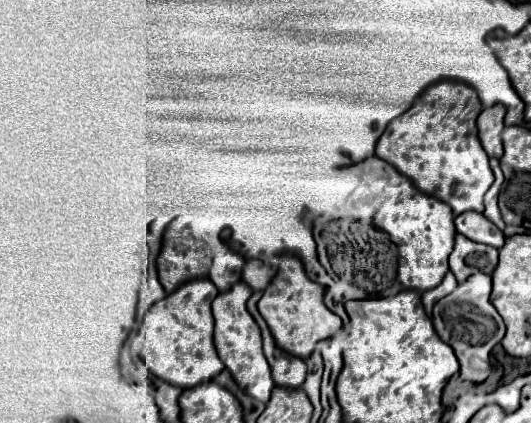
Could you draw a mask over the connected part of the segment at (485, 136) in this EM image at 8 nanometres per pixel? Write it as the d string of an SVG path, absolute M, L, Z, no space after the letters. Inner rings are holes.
M494 104L490 108L484 108L478 116L478 136L480 142L490 158L502 158L502 130L504 130L504 116L506 116L506 106Z

